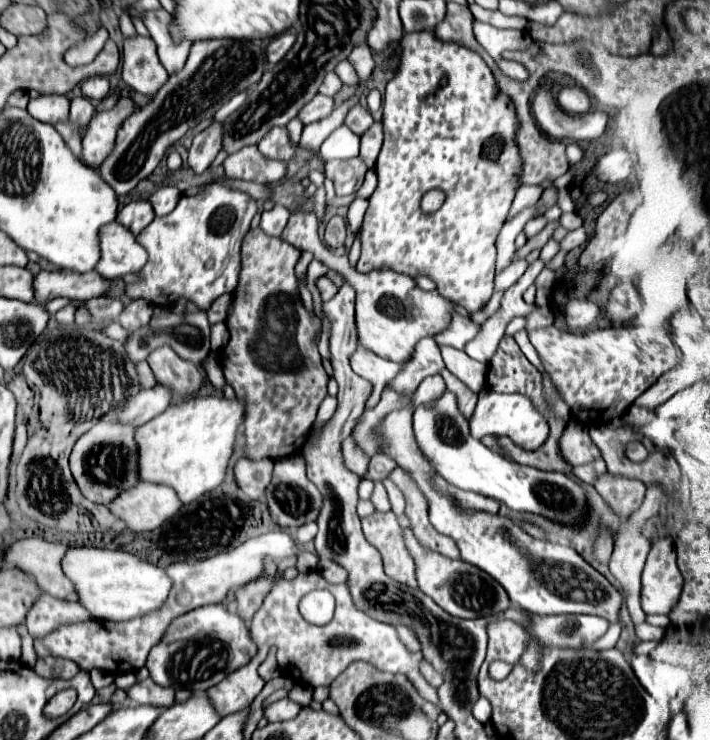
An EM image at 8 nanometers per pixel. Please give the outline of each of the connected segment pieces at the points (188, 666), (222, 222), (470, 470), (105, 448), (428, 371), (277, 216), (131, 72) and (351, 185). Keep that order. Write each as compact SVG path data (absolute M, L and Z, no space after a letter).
M207 605L193 609L171 623L167 637L151 651L147 669L151 679L163 687L201 693L223 681L233 671L245 667L255 653L257 645L251 639L247 621L223 605Z
M209 183L203 187L189 187L181 193L177 207L165 215L155 217L147 229L137 235L137 241L149 251L147 265L139 271L143 281L137 285L127 285L127 293L131 297L143 297L153 305L163 307L163 301L175 303L179 297L191 299L199 309L207 309L217 297L223 293L233 293L239 283L241 273L241 245L243 237L251 227L251 219L257 213L257 203L243 191L231 189L221 183Z
M449 391L433 407L419 407L413 415L413 431L417 443L433 463L435 471L441 473L449 483L459 489L475 491L505 503L509 509L519 513L535 513L549 521L563 525L583 525L589 515L589 499L585 489L563 473L547 473L527 465L519 465L499 453L487 449L479 439L471 437L467 419L461 415L455 395Z
M119 419L99 421L93 429L81 435L71 451L71 473L93 503L111 503L121 491L127 491L139 483L139 445L135 441L137 427L121 423Z
M433 337L419 341L419 345L415 347L415 357L411 357L411 361L407 361L405 365L407 369L403 369L399 377L395 377L391 387L401 393L411 393L411 389L415 389L425 377L437 375L445 369L439 343Z
M275 205L271 211L263 211L259 227L267 233L267 235L275 235L280 237L285 229L285 223L289 219L289 211L281 205Z
M135 37L125 41L123 51L123 81L137 93L155 97L157 91L167 83L169 75L163 69L155 43L147 37Z
M359 157L347 159L347 161L331 161L325 165L325 175L335 183L336 195L341 197L355 193L363 179L365 179L367 167Z

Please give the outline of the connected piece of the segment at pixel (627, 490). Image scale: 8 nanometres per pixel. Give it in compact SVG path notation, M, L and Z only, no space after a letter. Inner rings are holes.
M611 473L599 475L593 487L599 489L599 495L605 499L607 505L611 505L611 509L617 515L631 515L633 511L637 511L647 491L643 481L623 475L611 475ZM631 489L635 489L635 495Z

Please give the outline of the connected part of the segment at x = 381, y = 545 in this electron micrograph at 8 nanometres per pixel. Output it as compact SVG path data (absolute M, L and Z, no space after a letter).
M391 511L383 514L375 512L361 519L361 526L365 539L381 553L385 573L391 579L415 589L417 587L415 561L407 551L407 545L403 541L403 529L396 515Z

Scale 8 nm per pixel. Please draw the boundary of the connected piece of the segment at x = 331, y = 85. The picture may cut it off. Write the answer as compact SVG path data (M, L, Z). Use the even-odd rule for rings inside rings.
M331 71L327 77L325 77L325 81L323 81L323 85L321 85L321 89L319 89L319 93L323 93L323 95L329 95L329 97L335 97L339 91L341 91L341 87L343 87L343 83L341 83L341 79Z

